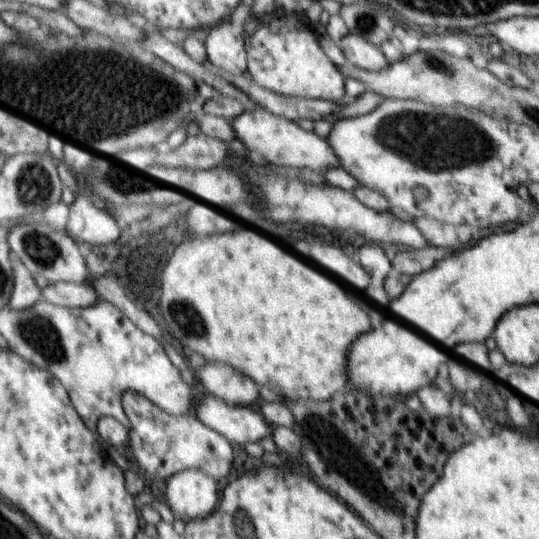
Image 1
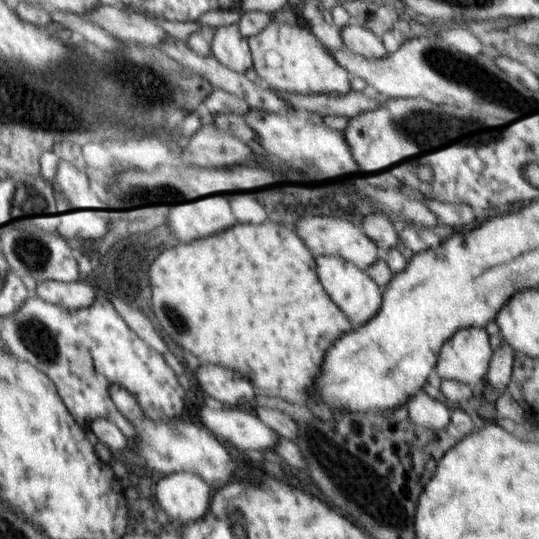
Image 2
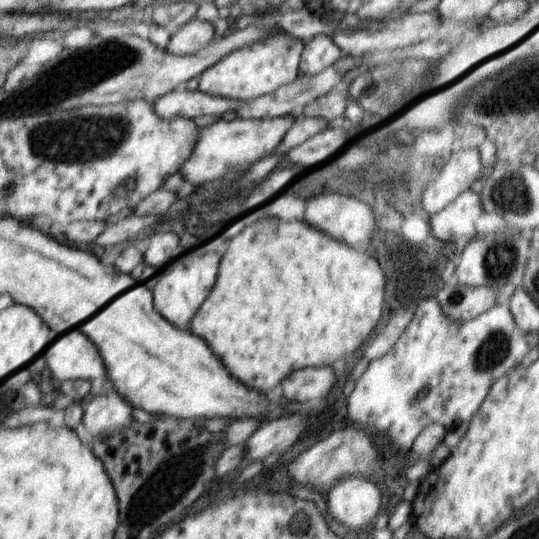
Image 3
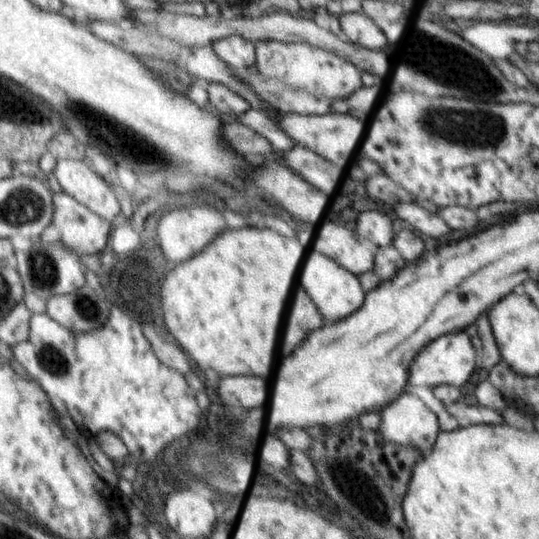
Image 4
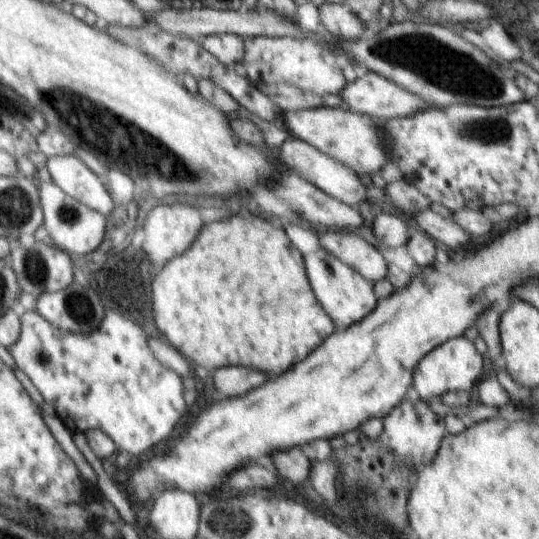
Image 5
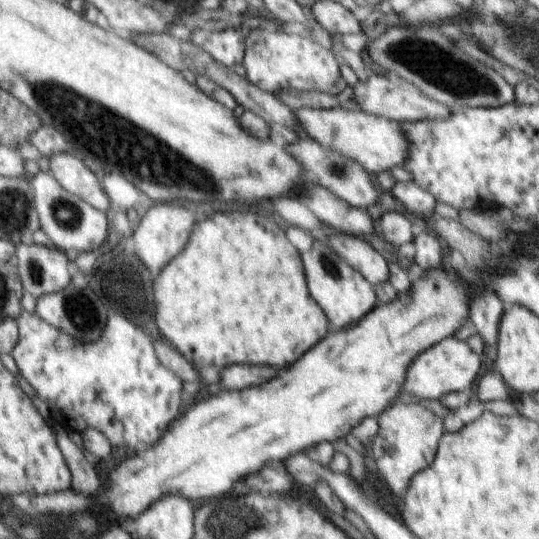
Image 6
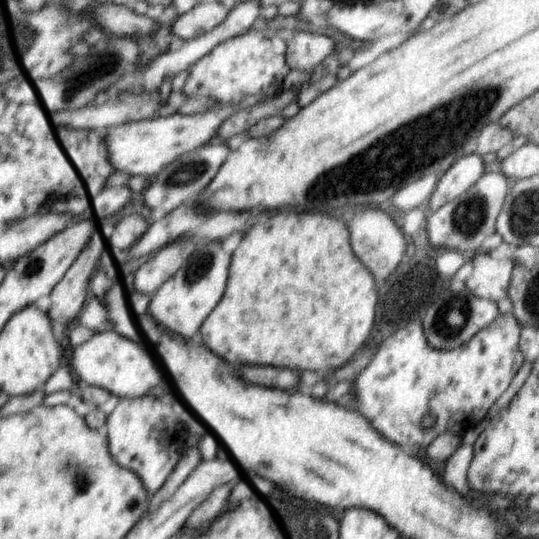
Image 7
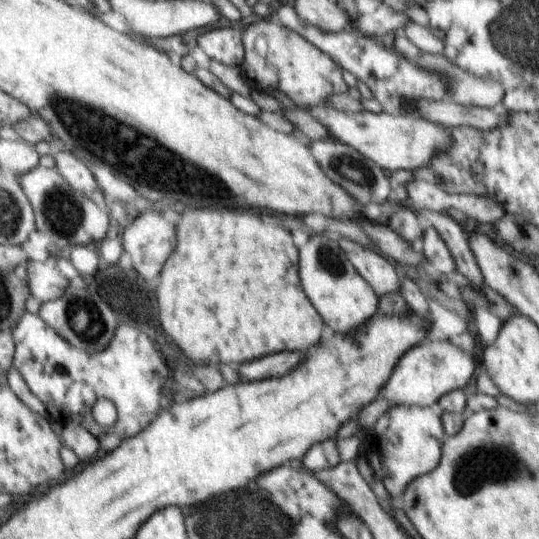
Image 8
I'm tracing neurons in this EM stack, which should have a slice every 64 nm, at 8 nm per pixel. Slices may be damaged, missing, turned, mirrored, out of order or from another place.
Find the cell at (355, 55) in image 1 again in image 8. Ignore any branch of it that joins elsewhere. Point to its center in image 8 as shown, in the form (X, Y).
(322, 12)

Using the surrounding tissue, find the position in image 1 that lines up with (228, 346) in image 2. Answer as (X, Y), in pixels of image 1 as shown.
(235, 344)

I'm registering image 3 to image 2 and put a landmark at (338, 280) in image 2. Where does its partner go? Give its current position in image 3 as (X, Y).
(192, 285)

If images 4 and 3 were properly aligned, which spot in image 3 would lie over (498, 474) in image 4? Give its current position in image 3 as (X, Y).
(27, 468)

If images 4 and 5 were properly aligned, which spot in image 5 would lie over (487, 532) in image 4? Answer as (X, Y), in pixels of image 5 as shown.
(494, 535)

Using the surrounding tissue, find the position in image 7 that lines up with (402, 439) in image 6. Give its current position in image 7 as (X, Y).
(148, 433)

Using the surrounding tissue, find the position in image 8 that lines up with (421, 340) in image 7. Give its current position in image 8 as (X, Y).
(112, 338)

